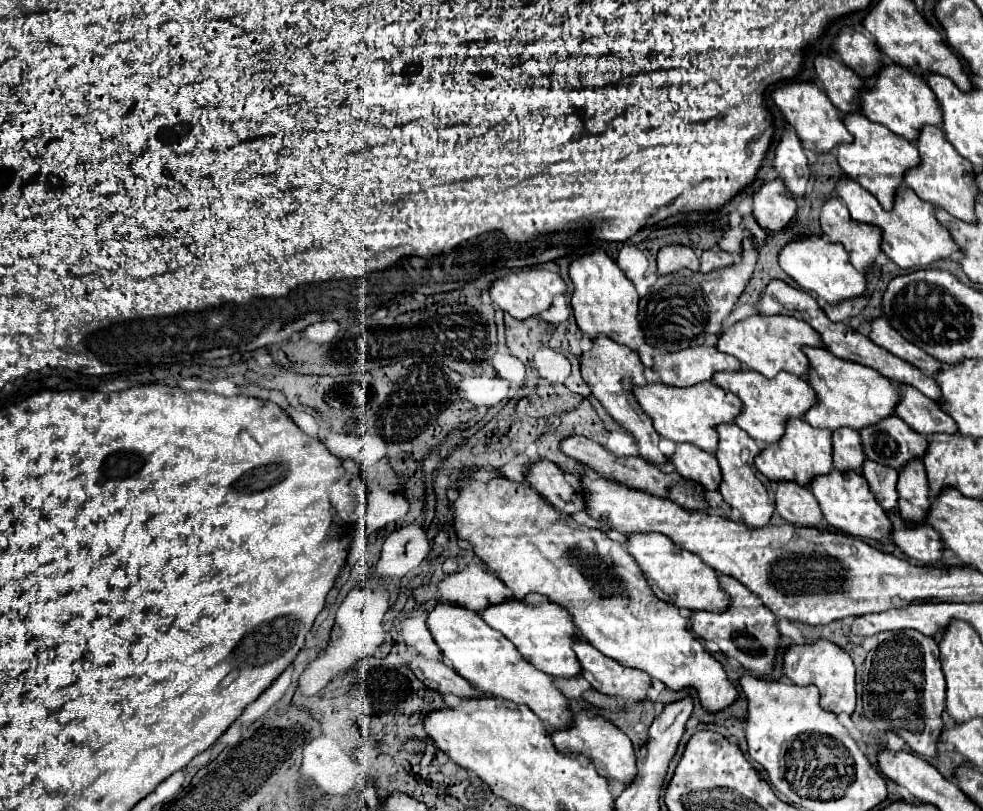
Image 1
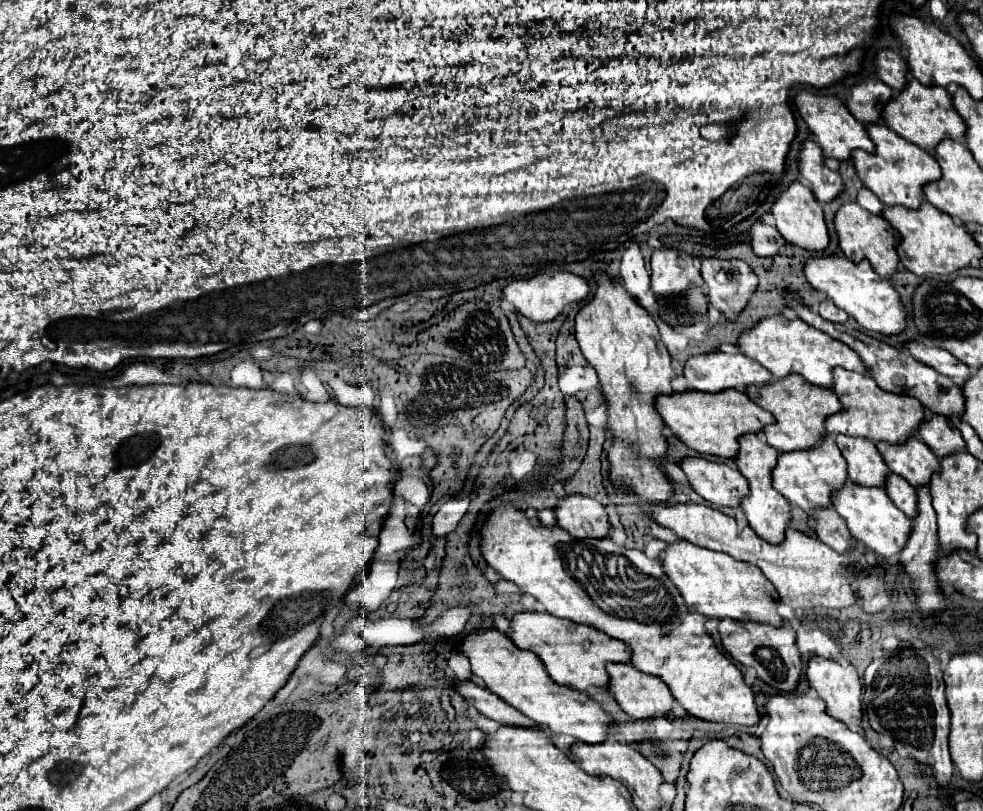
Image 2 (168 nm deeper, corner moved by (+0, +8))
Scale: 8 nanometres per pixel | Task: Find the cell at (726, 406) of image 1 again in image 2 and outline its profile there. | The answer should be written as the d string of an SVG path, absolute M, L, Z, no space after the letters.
M726 389L724 393L700 393L684 391L660 395L656 399L656 411L664 419L664 425L686 443L690 449L702 455L716 455L732 459L738 453L738 437L744 433L758 433L764 425L774 423L772 413L756 405L746 393L736 389Z

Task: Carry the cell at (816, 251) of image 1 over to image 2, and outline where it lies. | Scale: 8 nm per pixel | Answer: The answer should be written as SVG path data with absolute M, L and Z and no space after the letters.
M816 253L808 257L808 265L804 265L804 277L814 289L826 293L836 307L850 313L864 329L884 335L898 335L904 331L906 313L900 305L898 293L894 291L890 279L884 279L872 271L868 261L854 263L844 255Z

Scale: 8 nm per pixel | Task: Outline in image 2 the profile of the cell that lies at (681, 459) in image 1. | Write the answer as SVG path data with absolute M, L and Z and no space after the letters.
M694 455L694 457L684 457L680 461L680 467L686 473L692 489L718 507L722 505L738 507L740 497L748 495L746 479L736 467L728 463L718 463Z

